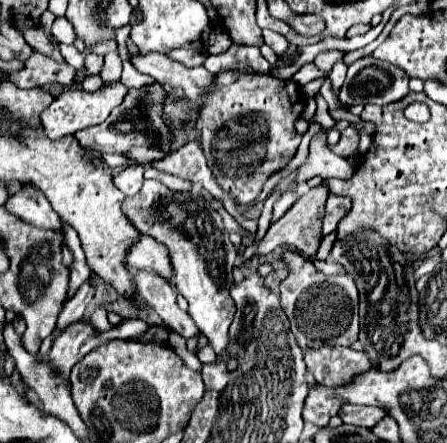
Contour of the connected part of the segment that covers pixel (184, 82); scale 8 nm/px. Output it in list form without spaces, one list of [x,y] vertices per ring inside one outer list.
[[[128,53],[128,59],[140,73],[154,77],[160,85],[182,87],[184,95],[196,95],[196,101],[200,99],[200,87],[208,87],[214,75],[204,67],[186,67],[178,61],[172,61],[168,55],[160,53],[148,53],[148,55]]]

